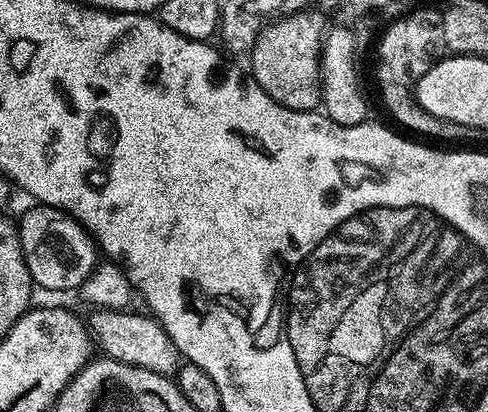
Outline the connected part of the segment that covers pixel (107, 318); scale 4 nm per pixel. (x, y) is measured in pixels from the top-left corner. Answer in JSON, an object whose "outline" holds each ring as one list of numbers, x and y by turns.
{"outline":[[94,310,88,316,88,327,93,339,103,348,105,355,112,360,123,360,125,364,152,370,161,376,173,377,184,357,178,351,176,342,168,338,164,326,153,316,134,312,135,310]]}

